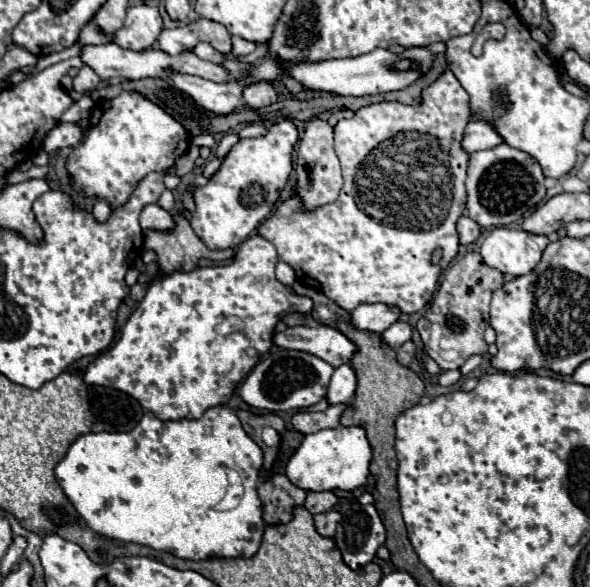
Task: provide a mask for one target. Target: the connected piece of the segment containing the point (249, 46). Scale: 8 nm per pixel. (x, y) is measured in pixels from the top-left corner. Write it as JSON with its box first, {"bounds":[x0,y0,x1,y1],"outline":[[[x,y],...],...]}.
{"bounds":[232,37,258,55],"outline":[[[232,37],[232,51],[236,53],[236,55],[248,55],[248,53],[252,53],[258,45],[256,43],[252,43],[252,41],[246,41],[246,39],[240,39],[240,37]]]}

